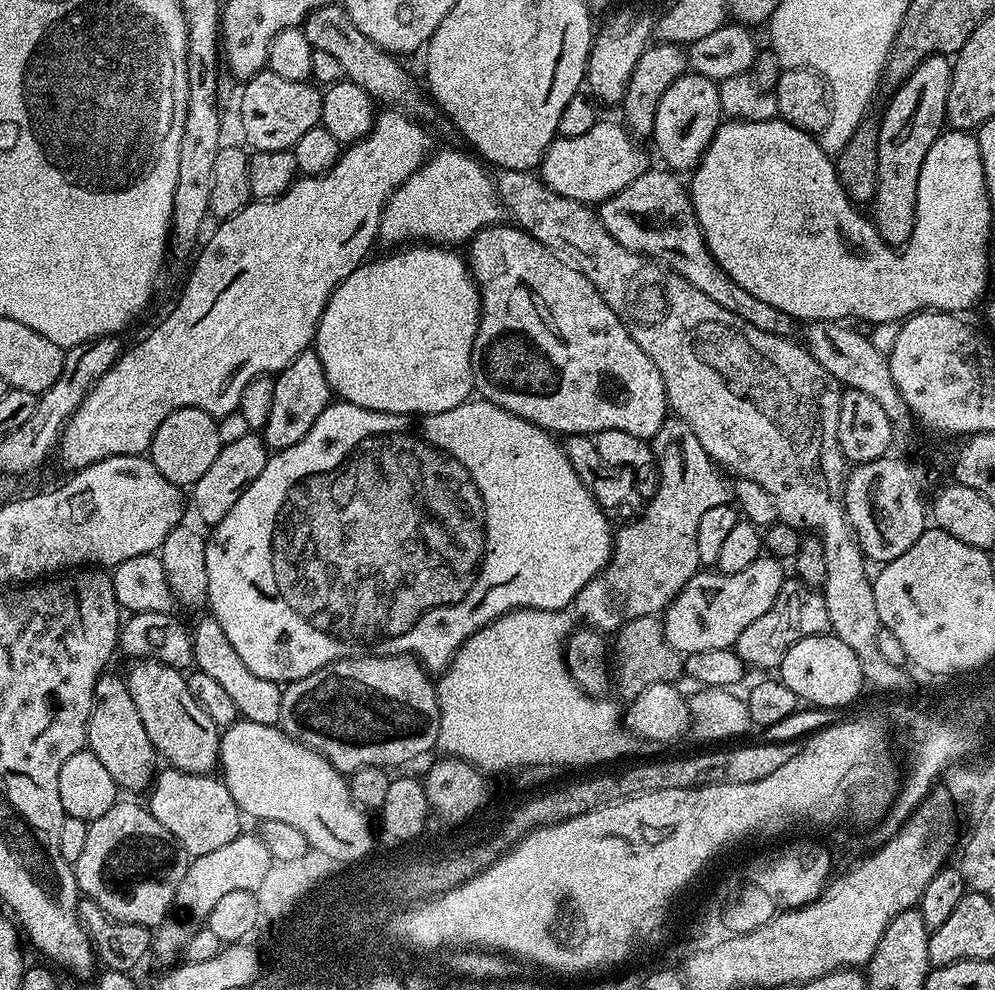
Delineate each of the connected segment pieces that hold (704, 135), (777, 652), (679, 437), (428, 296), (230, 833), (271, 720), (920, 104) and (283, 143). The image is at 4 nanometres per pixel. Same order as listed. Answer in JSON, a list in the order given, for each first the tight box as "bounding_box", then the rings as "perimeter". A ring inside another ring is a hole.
[{"bounding_box":[650,74,721,174],"perimeter":[[[685,74],[670,86],[670,90],[666,90],[666,94],[662,94],[654,114],[650,140],[656,143],[661,158],[665,160],[663,163],[673,173],[688,174],[700,163],[721,123],[719,83],[705,76]]]},{"bounding_box":[734,578,828,670],"perimeter":[[[788,578],[785,579],[774,606],[770,606],[770,610],[766,610],[766,614],[762,614],[762,618],[758,618],[754,626],[746,626],[746,630],[742,630],[742,634],[736,639],[734,650],[749,669],[776,670],[779,669],[782,658],[790,650],[790,646],[802,642],[802,638],[819,636],[828,631],[828,615],[823,595],[800,580]]]},{"bounding_box":[574,415,734,634],"perimeter":[[[669,415],[650,443],[658,477],[655,489],[643,513],[615,529],[612,559],[578,590],[574,601],[579,623],[601,634],[615,633],[634,618],[663,613],[686,582],[701,571],[698,522],[702,514],[710,506],[729,503],[734,496],[730,484],[724,481],[725,473],[702,450],[702,442],[698,442],[694,430],[676,415]]]},{"bounding_box":[314,246,480,416],"perimeter":[[[404,246],[399,250],[389,251],[392,252],[389,256],[380,256],[377,260],[372,258],[359,264],[354,274],[347,276],[332,291],[332,296],[326,302],[326,310],[316,327],[314,351],[316,357],[322,362],[322,370],[326,370],[328,387],[343,403],[362,406],[366,410],[375,412],[393,412],[399,416],[429,416],[446,410],[454,410],[454,406],[463,404],[473,395],[472,347],[480,325],[480,289],[472,279],[465,257],[451,250],[453,249],[448,246]]]},{"bounding_box":[146,766,242,857],"perimeter":[[[171,766],[165,769],[165,772],[164,769],[157,771],[147,793],[146,807],[170,834],[174,834],[174,838],[178,838],[189,857],[210,854],[210,850],[219,850],[226,842],[234,842],[234,838],[241,836],[242,813],[223,779],[212,774],[190,774]]]},{"bounding_box":[192,614,282,726],"perimeter":[[[210,614],[197,622],[192,632],[192,651],[195,653],[195,667],[209,678],[214,678],[222,690],[234,701],[237,713],[250,722],[262,722],[262,726],[279,725],[280,711],[282,710],[282,688],[275,680],[258,678],[242,658],[238,658],[238,650],[230,646],[230,638],[222,631],[222,626]]]},{"bounding_box":[870,55,953,246],"perimeter":[[[947,55],[931,56],[926,58],[914,70],[914,74],[910,74],[910,78],[906,78],[906,82],[902,82],[902,86],[898,86],[898,90],[892,96],[887,97],[886,104],[888,109],[885,110],[884,116],[879,117],[880,129],[878,130],[878,190],[876,197],[870,201],[870,219],[876,225],[876,235],[880,236],[890,246],[907,245],[908,239],[912,237],[914,230],[914,222],[916,221],[916,199],[918,198],[918,174],[922,174],[922,162],[926,162],[926,150],[930,150],[930,146],[934,146],[934,142],[939,138],[940,133],[945,131],[947,114],[947,91],[950,90],[952,76],[953,61]]]},{"bounding_box":[240,70,322,152],"perimeter":[[[265,70],[245,84],[248,85],[240,96],[240,128],[244,131],[243,143],[249,149],[258,152],[295,149],[298,138],[320,124],[322,92],[315,83],[282,78],[277,72]]]}]

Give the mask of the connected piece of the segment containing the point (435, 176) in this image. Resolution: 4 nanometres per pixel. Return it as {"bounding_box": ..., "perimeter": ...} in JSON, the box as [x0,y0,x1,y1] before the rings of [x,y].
{"bounding_box":[379,150,503,246],"perimeter":[[[458,150],[439,152],[430,156],[418,171],[392,192],[380,219],[379,239],[392,244],[388,246],[408,241],[434,244],[455,244],[458,241],[462,244],[503,217],[495,181],[484,170],[485,165],[473,155]]]}

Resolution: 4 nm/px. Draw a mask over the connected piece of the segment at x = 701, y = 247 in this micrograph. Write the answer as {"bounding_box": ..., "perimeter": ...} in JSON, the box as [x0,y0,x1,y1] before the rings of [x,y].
{"bounding_box":[598,167,794,337],"perimeter":[[[663,167],[655,168],[643,172],[634,178],[634,182],[630,182],[630,186],[599,205],[598,215],[606,231],[622,246],[626,246],[626,250],[638,252],[677,272],[686,278],[686,282],[702,290],[706,298],[714,298],[718,306],[730,310],[730,314],[738,314],[738,318],[750,322],[750,326],[758,326],[758,330],[766,330],[766,334],[791,337],[794,321],[790,314],[778,310],[778,306],[770,306],[770,302],[762,302],[762,298],[754,298],[754,294],[742,290],[742,286],[738,286],[738,282],[734,282],[734,278],[730,278],[722,266],[718,266],[698,226],[685,181],[683,184],[679,175]]]}

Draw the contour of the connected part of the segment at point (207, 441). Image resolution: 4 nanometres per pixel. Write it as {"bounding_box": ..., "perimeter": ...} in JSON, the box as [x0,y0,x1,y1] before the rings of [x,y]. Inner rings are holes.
{"bounding_box":[150,408,222,490],"perimeter":[[[179,408],[171,412],[162,422],[162,426],[158,426],[150,449],[150,459],[159,474],[181,490],[196,484],[198,478],[202,478],[202,474],[210,470],[222,447],[220,428],[216,424],[219,424],[217,417],[197,408]]]}

